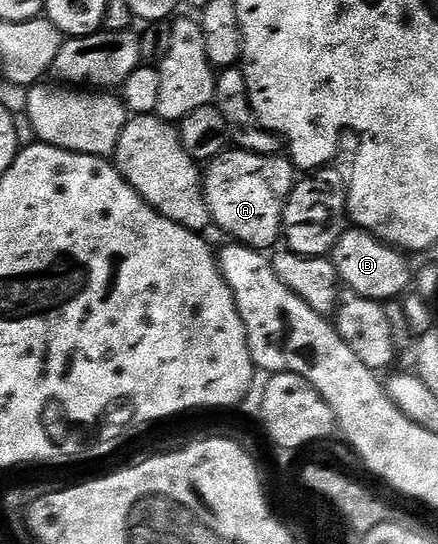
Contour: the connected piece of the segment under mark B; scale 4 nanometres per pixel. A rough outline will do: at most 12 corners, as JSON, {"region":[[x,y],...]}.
{"region":[[364,229],[331,245],[340,284],[388,302],[411,281],[392,245]]}

